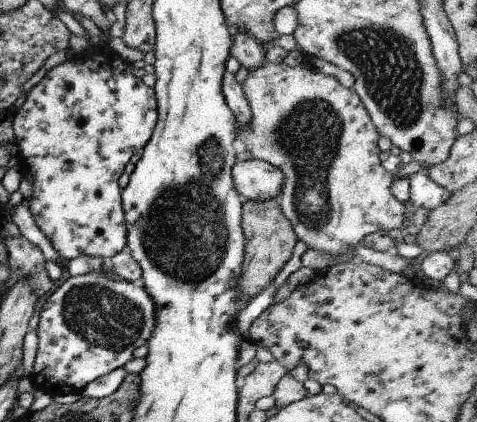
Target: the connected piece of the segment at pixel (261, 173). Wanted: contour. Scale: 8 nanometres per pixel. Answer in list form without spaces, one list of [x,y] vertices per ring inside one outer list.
[[[259,159],[235,161],[231,169],[233,188],[249,200],[276,201],[281,194],[283,174],[268,162]]]

